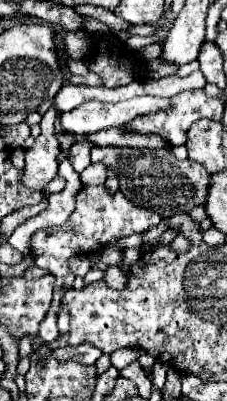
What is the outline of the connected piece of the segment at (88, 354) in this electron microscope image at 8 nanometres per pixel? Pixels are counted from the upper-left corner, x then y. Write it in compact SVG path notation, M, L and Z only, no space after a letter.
M83 343L77 347L59 347L53 351L53 357L57 361L77 361L77 363L93 365L101 357L101 351L95 349L91 343Z

